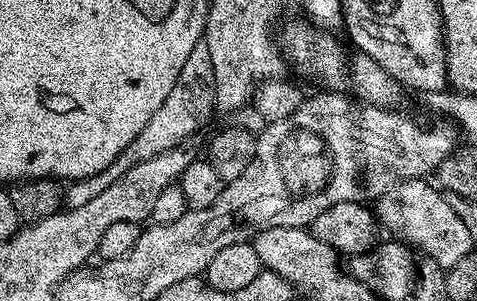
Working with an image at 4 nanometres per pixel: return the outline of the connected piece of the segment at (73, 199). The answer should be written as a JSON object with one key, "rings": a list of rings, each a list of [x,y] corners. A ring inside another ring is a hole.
{"rings":[[[200,43],[196,47],[192,47],[192,55],[188,55],[188,59],[184,59],[184,67],[180,67],[180,75],[176,79],[175,85],[172,86],[172,91],[168,91],[168,99],[164,99],[164,103],[160,103],[156,115],[152,115],[152,119],[148,119],[147,125],[139,131],[136,139],[132,139],[132,143],[128,143],[128,147],[124,147],[124,151],[120,151],[117,159],[104,171],[67,184],[64,189],[65,204],[72,209],[84,207],[84,203],[88,203],[96,195],[100,195],[100,191],[104,191],[104,187],[108,187],[108,183],[116,183],[116,179],[120,179],[120,175],[124,175],[124,171],[132,171],[132,167],[136,167],[138,163],[144,163],[146,159],[156,159],[156,155],[164,155],[164,151],[172,151],[185,146],[186,140],[193,133],[201,131],[202,124],[209,119],[210,112],[215,112],[215,109],[212,55],[208,55],[208,47],[204,43]]]}

